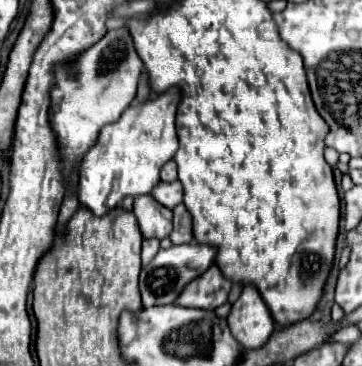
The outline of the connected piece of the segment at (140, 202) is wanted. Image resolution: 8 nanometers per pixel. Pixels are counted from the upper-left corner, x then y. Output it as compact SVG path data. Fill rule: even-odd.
M150 193L134 199L134 215L138 219L142 235L164 239L172 231L172 211L162 207Z

